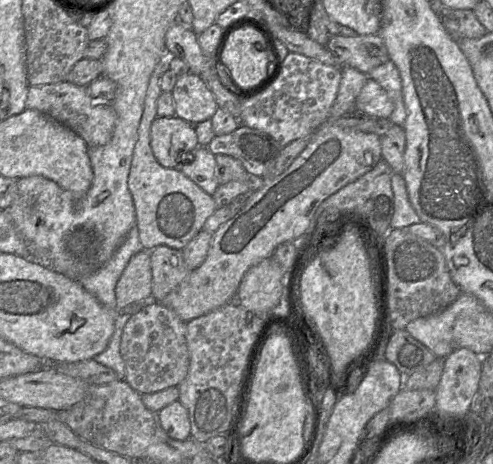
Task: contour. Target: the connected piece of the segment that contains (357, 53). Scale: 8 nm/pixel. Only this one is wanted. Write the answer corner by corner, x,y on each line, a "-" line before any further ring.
379,33
354,37
337,34
329,39
326,47
340,59
341,65
348,65
364,74
389,60

